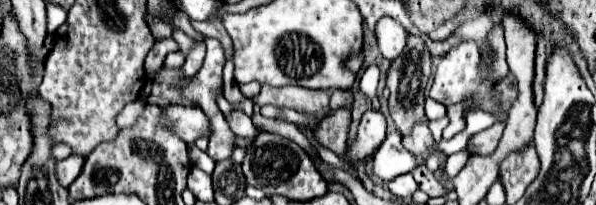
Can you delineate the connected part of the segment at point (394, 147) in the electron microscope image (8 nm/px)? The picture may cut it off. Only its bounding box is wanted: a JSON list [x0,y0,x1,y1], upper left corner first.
[373,133,417,183]

